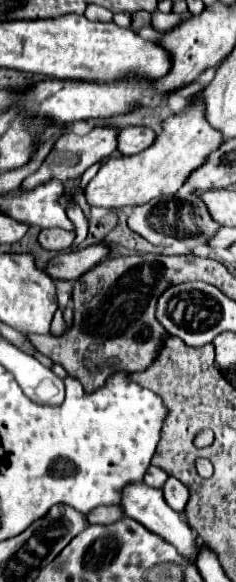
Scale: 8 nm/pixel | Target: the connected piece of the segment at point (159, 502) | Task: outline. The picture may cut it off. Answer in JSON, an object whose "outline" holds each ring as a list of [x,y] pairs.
{"outline":[[[137,482],[137,484],[127,484],[123,488],[123,494],[121,494],[121,506],[125,508],[125,514],[133,520],[139,520],[141,524],[145,524],[145,528],[149,528],[151,532],[157,532],[159,536],[165,536],[165,540],[171,540],[171,544],[175,548],[179,548],[179,552],[183,556],[187,556],[189,560],[195,558],[195,552],[197,552],[197,536],[195,532],[181,520],[179,512],[175,512],[173,508],[169,508],[169,504],[165,502],[163,498],[163,490],[161,488],[151,488],[143,482]]]}

